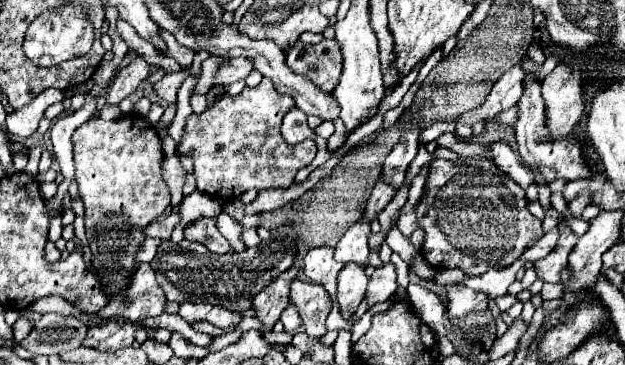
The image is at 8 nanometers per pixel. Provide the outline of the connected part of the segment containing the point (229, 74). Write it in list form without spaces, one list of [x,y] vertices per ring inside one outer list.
[[[224,59],[214,75],[214,85],[226,87],[238,79],[244,79],[252,69],[252,63],[248,63],[246,59]]]

